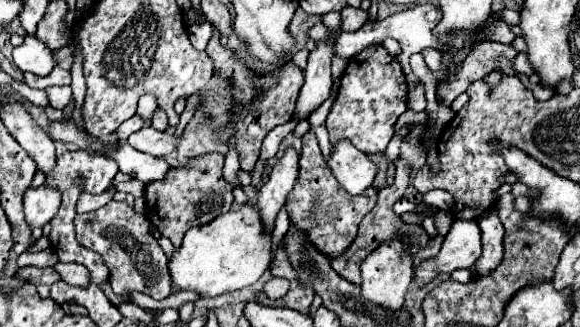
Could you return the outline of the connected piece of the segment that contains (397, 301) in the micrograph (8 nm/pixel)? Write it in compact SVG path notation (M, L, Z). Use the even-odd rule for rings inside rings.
M390 241L390 243L384 243L380 249L372 251L364 263L360 265L360 271L362 271L362 295L384 307L384 309L390 309L390 311L400 311L400 307L404 305L404 295L406 295L406 289L414 277L414 271L412 271L412 257L408 253L404 253L404 245L400 241Z

